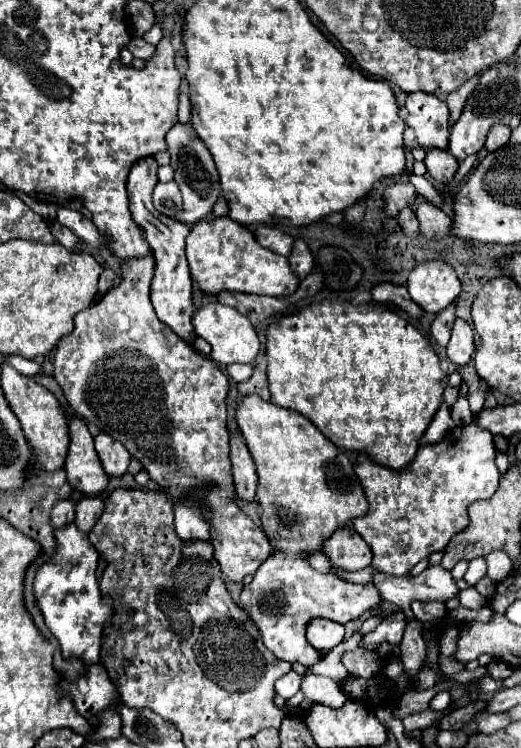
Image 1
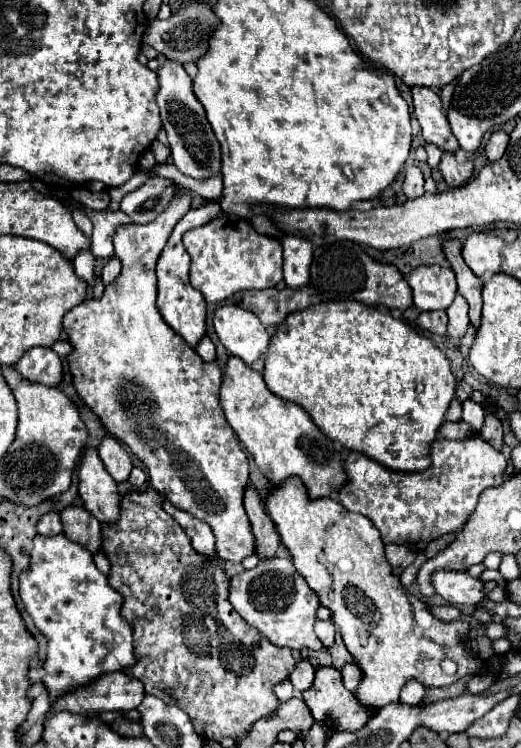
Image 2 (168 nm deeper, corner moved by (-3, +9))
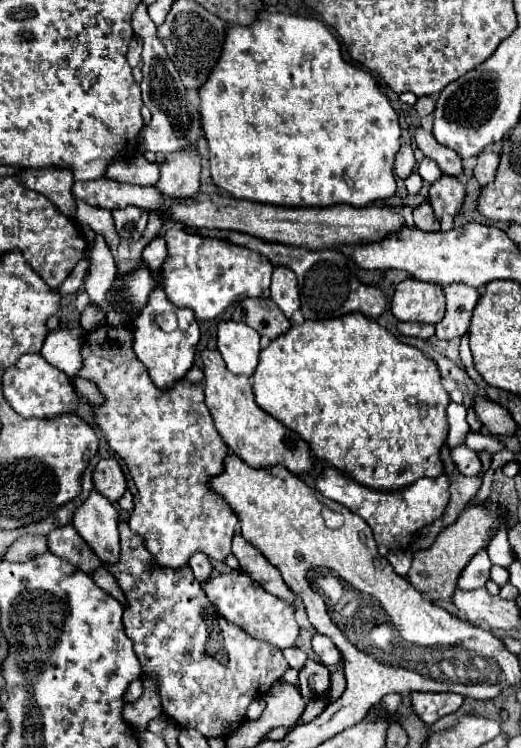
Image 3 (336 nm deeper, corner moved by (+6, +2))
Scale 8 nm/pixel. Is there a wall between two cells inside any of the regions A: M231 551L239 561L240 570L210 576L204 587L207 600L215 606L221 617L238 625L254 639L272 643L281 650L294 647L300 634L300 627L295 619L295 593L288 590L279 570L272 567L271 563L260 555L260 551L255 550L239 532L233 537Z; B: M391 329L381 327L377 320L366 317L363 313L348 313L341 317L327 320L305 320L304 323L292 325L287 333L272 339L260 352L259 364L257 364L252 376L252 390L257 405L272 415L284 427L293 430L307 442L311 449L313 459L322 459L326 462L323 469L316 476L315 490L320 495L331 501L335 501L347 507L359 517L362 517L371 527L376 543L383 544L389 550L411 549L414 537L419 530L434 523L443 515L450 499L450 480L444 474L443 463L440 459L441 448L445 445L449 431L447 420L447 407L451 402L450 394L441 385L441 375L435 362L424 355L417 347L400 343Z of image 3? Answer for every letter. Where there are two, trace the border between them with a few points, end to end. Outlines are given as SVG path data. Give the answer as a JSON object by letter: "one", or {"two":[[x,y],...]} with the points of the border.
{"A":{"two":[[240,570],[243,570],[252,577],[267,593],[294,606]]},"B":{"two":[[326,465],[335,466],[353,480],[375,490],[398,490],[415,480],[443,474]]}}

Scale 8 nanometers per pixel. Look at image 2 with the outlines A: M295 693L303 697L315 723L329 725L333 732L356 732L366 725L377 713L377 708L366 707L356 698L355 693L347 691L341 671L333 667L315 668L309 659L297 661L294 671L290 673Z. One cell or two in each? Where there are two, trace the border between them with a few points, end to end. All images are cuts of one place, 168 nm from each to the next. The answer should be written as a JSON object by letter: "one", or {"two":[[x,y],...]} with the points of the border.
{"A":{"two":[[316,668],[311,686],[298,694]]}}

